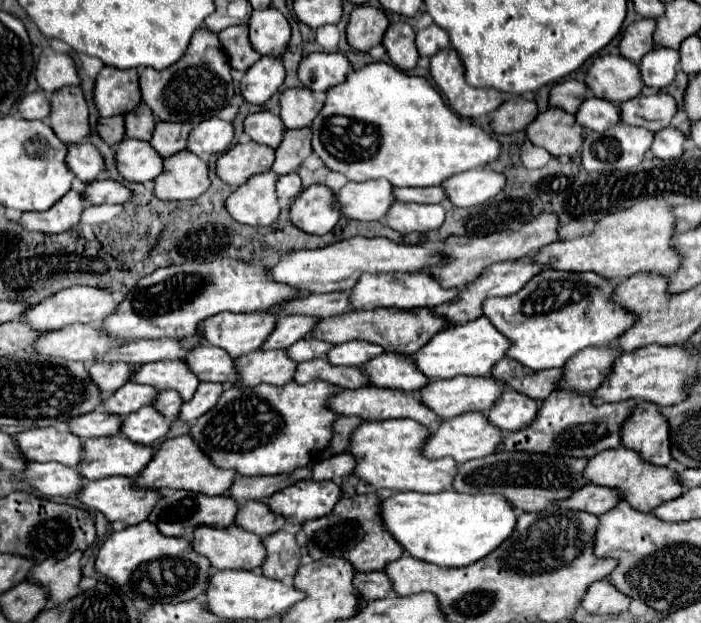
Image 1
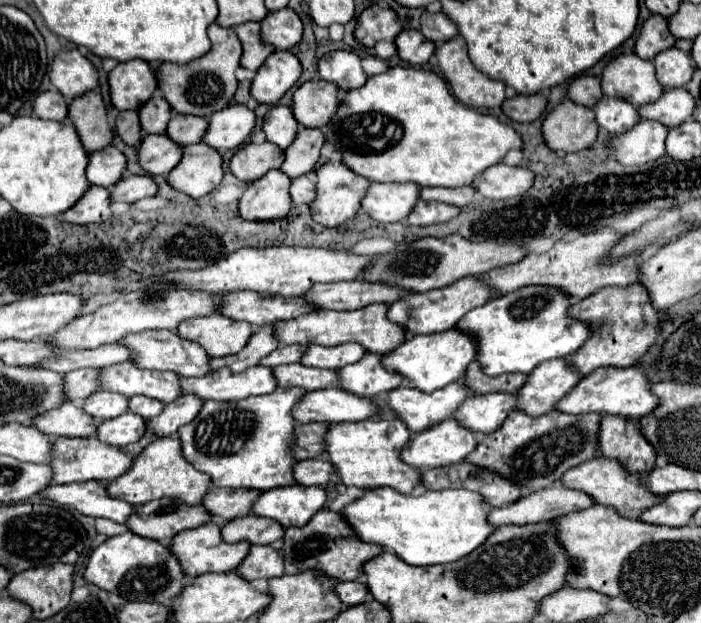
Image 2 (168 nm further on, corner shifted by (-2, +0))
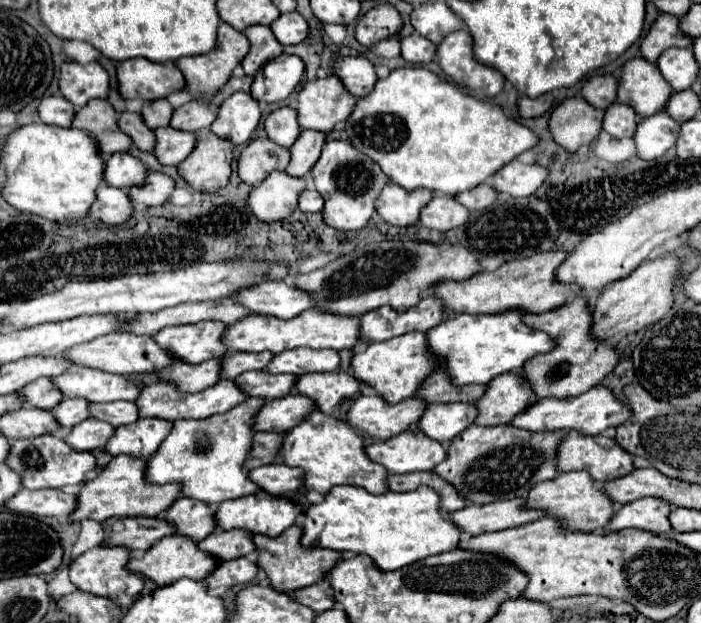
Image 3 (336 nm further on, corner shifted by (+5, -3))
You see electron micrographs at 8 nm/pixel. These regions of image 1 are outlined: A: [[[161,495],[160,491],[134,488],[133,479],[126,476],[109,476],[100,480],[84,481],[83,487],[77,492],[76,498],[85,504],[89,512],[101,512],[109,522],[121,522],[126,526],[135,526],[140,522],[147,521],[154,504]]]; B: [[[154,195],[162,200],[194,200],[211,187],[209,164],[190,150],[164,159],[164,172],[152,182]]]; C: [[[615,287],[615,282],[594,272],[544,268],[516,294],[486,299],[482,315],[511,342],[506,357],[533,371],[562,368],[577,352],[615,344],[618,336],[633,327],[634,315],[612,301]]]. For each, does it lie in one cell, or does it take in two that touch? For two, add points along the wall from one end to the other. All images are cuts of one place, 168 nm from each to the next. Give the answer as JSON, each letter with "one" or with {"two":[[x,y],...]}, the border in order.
{"A":"one","B":"one","C":"one"}

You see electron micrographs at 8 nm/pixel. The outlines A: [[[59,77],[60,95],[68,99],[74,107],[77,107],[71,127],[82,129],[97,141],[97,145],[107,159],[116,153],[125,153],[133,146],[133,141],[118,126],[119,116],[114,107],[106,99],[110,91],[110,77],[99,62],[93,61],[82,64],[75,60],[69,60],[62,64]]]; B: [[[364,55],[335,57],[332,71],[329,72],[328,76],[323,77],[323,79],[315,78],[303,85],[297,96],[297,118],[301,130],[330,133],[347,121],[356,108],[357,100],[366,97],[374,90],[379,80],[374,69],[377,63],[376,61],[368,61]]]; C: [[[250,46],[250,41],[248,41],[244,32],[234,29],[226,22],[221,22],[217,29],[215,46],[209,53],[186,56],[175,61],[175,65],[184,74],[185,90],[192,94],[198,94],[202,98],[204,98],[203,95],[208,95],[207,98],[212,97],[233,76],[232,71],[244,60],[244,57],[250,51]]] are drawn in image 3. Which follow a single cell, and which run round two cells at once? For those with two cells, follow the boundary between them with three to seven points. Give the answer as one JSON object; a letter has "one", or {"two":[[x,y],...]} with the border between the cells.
{"A":{"two":[[105,100],[98,97],[92,98],[86,104],[77,108]]},"B":{"two":[[330,72],[340,79],[347,91],[356,100]]},"C":"one"}

